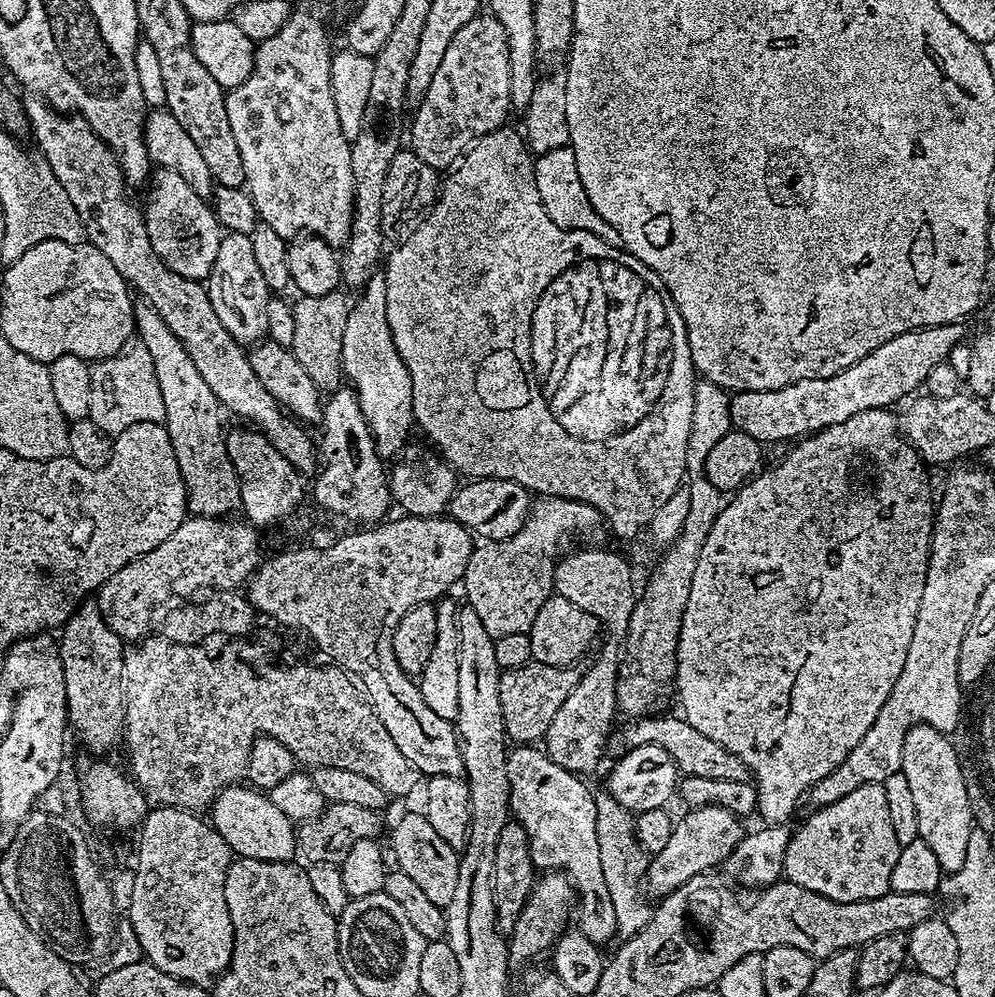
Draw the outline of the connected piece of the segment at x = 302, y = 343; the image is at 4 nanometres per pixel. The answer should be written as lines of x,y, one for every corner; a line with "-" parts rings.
337,290
330,294
317,296
300,296
292,304
294,314
294,342
291,349
294,358
306,369
306,374
318,386
321,393
337,392
345,383
344,358
342,344
344,342
344,327
348,321
350,300
343,296
343,291

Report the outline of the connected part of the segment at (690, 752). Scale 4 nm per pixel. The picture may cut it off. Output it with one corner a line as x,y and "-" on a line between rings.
664,716
661,720
644,720
648,718
640,718
637,724
632,724
624,732
625,745
637,748
643,744
657,744
665,748
670,754
670,758
674,758
677,768
680,769
684,776
697,776
698,778
714,778
715,780
725,780
726,782
745,782
746,769
744,763
734,754
730,754
724,746
718,746
718,742
714,742
710,738
706,738
706,734
701,734
699,730
694,730
694,726
690,726
690,722
676,716

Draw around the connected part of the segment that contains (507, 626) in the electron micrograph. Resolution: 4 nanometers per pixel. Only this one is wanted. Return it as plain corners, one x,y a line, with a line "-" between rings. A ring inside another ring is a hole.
540,498
535,501
527,522
518,534
509,540
494,540
473,547
476,580
469,579
467,584
470,591
476,592
474,607
478,618
482,618
482,626
486,626
486,631
493,638
531,633
542,606
553,595
556,565
565,551
563,548
572,540
570,532
597,518
596,509
581,504
579,500

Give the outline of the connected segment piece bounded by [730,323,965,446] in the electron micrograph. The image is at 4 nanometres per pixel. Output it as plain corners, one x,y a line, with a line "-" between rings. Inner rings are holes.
959,323
939,324
900,334
830,378
806,378
778,390
735,393
730,400
732,423
769,446
779,440
796,442
834,424
844,424
854,414
893,406
903,396
911,397
911,392
923,385
926,374
947,361
954,346
965,339
960,327

